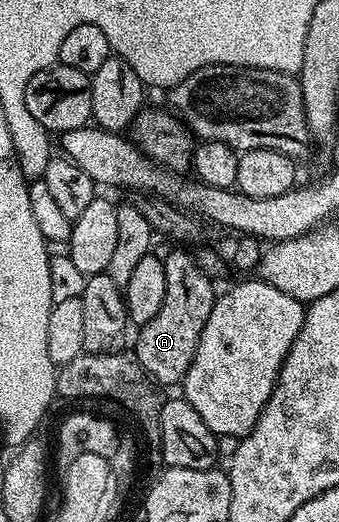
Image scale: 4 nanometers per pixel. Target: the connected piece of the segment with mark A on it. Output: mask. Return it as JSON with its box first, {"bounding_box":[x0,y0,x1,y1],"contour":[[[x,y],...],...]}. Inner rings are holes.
{"bounding_box":[134,248,217,387],"contour":[[[175,248],[165,254],[165,300],[161,303],[161,312],[153,320],[138,327],[139,339],[135,342],[134,357],[148,378],[160,387],[182,383],[185,372],[197,352],[201,340],[201,328],[209,320],[209,312],[217,297],[217,290],[211,287],[212,275],[200,268],[198,261],[186,254],[186,249]]]}

